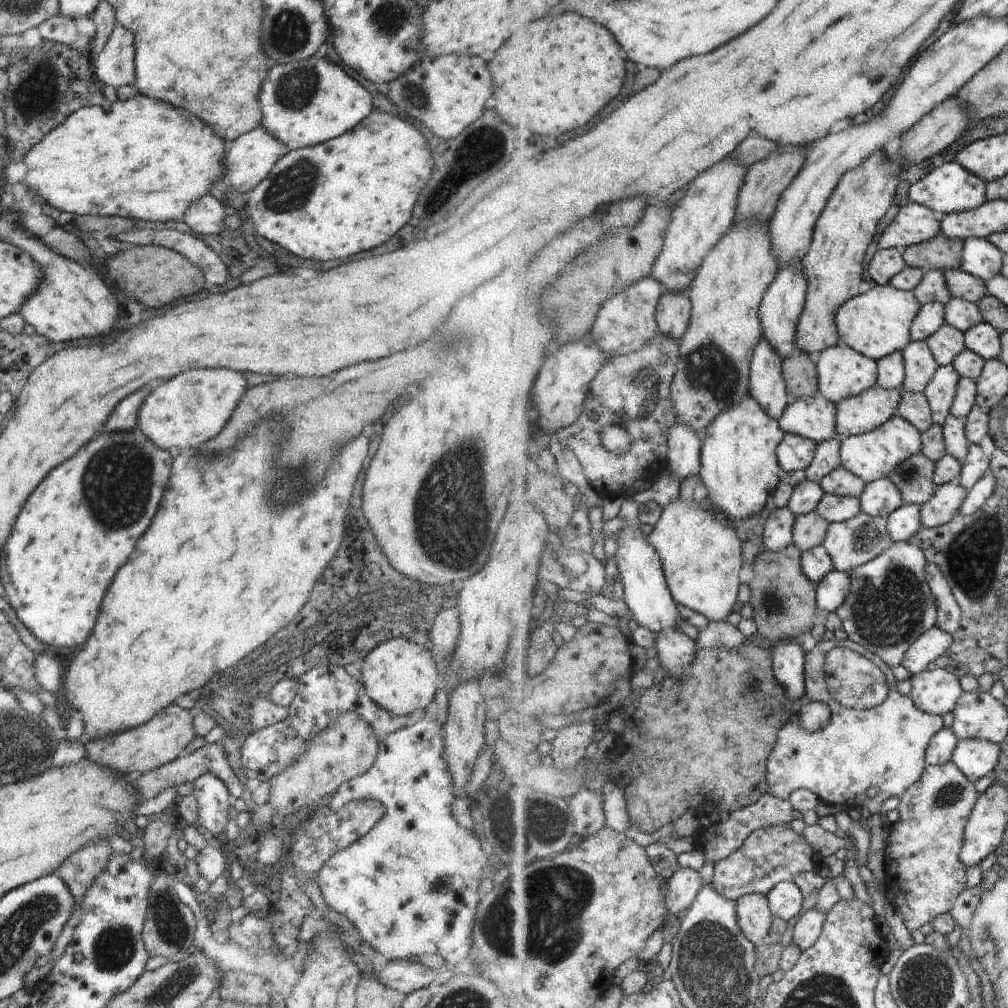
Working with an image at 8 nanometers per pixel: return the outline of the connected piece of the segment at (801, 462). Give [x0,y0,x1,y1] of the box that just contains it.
[778,433,818,472]

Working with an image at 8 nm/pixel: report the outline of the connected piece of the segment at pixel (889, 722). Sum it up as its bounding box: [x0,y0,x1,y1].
[769,637,946,814]

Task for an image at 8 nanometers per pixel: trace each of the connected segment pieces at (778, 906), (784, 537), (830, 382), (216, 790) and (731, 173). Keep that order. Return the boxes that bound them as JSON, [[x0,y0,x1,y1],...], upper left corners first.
[[768,881,805,923],[764,506,797,551],[817,342,879,404],[193,773,233,835],[653,160,750,293]]

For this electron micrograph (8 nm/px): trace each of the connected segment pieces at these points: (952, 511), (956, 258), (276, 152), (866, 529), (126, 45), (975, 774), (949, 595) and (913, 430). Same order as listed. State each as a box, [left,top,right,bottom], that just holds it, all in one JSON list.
[[922,482,969,528],[904,234,965,272],[224,127,288,195],[825,512,896,573],[93,24,139,92],[953,739,1003,782],[928,563,962,634],[842,414,925,483]]

